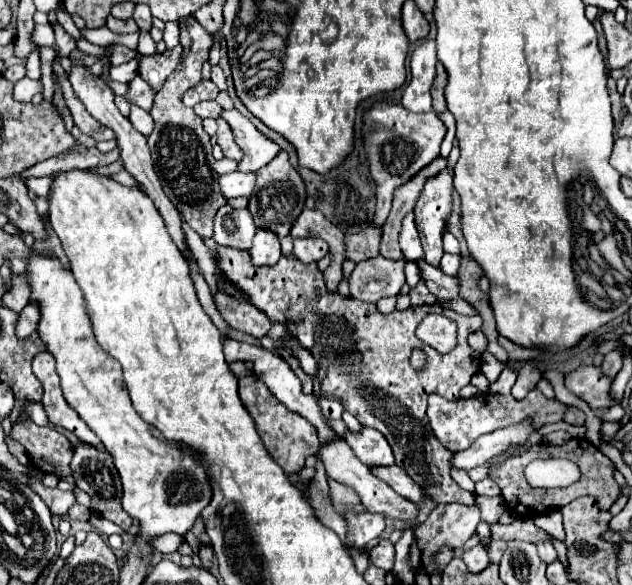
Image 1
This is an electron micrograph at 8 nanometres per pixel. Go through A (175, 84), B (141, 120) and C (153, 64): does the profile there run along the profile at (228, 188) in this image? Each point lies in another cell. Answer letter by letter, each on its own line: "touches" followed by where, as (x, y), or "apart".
A: touches (221, 188)
B: apart
C: apart

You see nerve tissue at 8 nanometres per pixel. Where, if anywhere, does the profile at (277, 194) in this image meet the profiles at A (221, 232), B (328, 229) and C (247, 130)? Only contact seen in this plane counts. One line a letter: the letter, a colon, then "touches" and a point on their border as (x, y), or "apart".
A: touches (251, 217)
B: touches (295, 220)
C: touches (267, 162)

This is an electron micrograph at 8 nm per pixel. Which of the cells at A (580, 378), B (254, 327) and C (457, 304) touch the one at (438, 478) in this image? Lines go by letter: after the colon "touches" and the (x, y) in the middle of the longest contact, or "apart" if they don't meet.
A: apart
B: touches (261, 311)
C: touches (455, 310)

